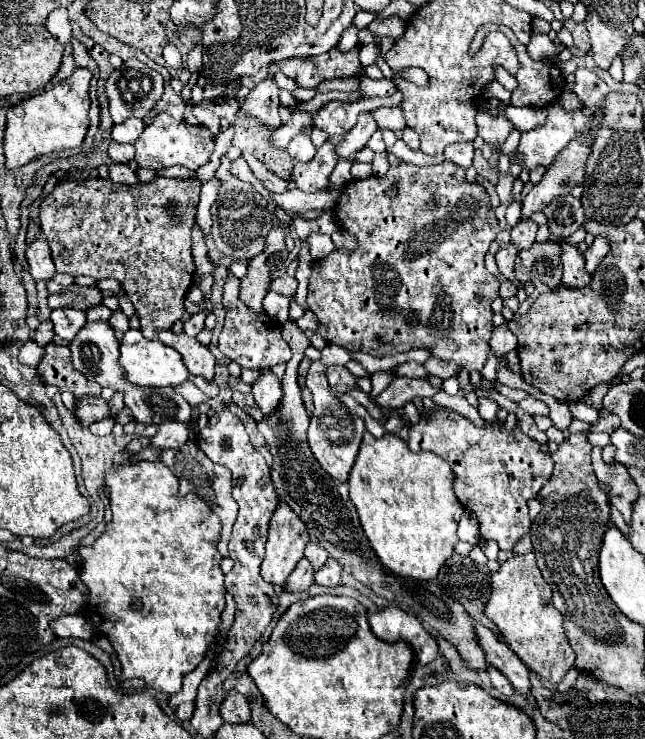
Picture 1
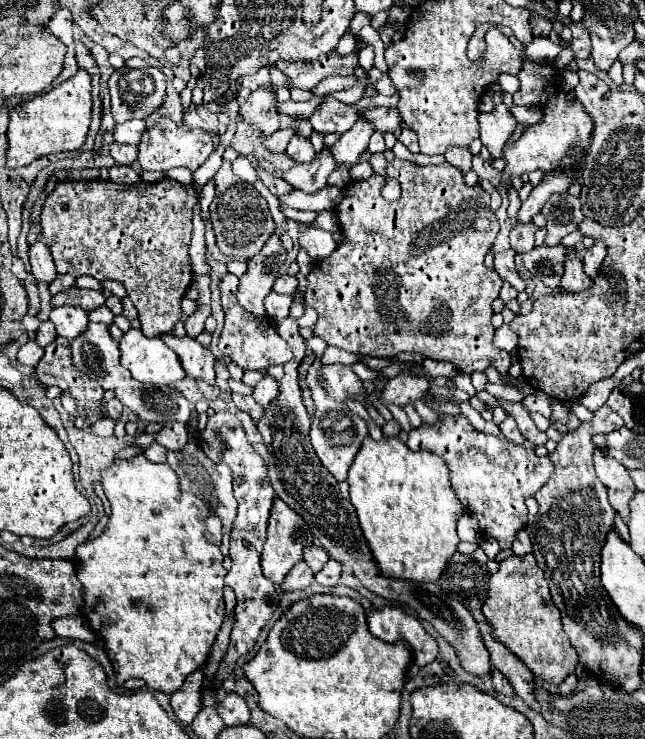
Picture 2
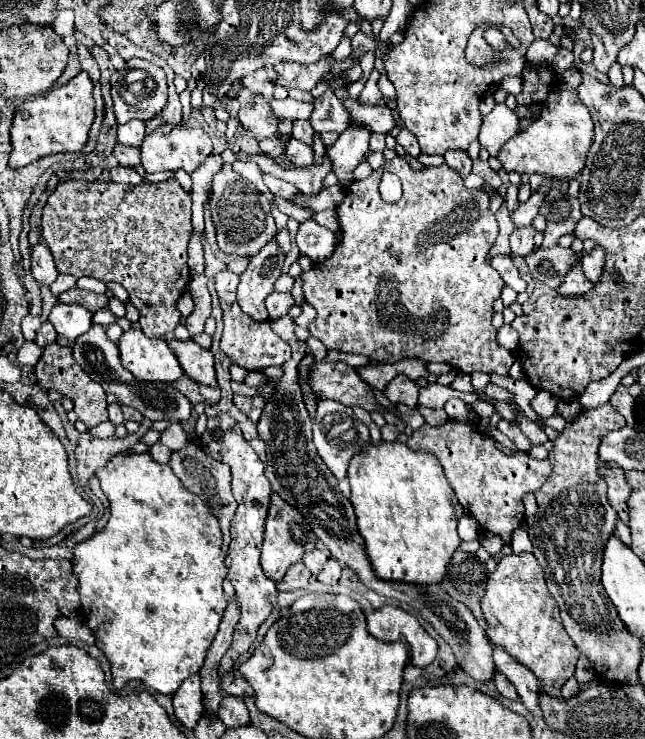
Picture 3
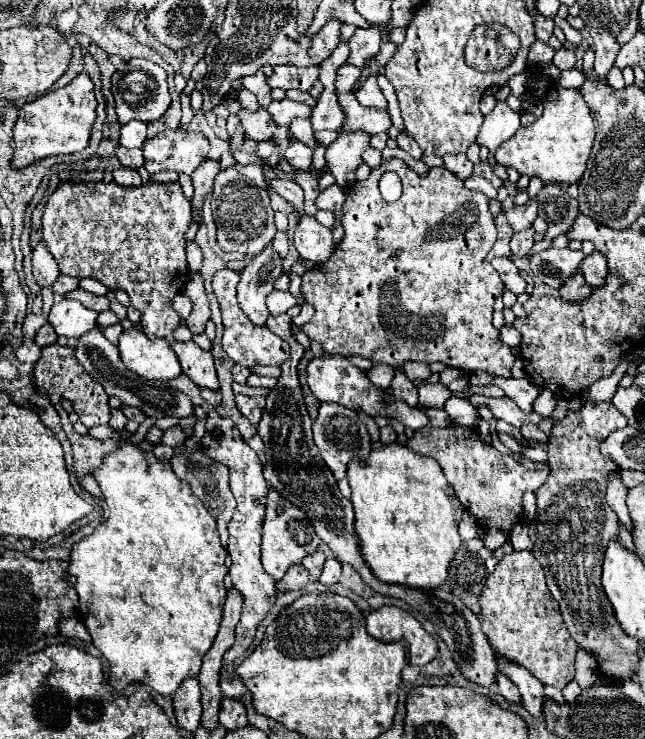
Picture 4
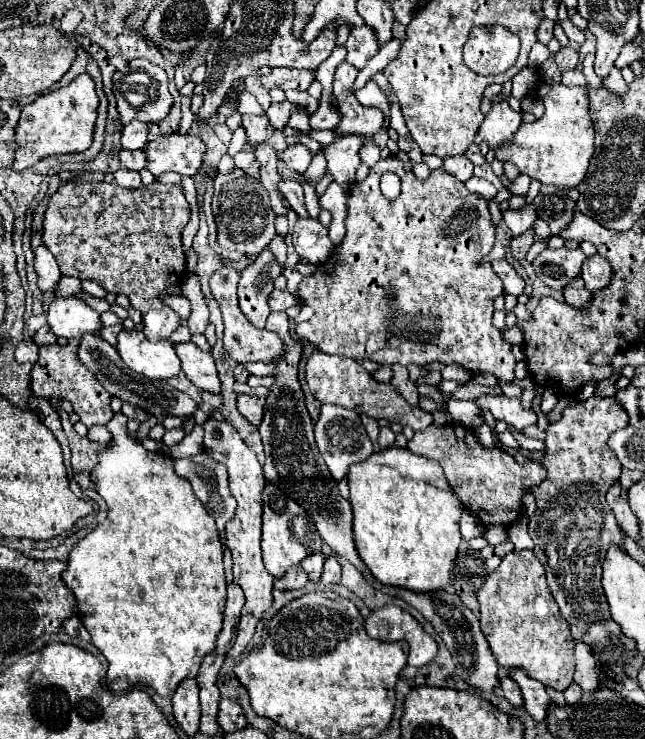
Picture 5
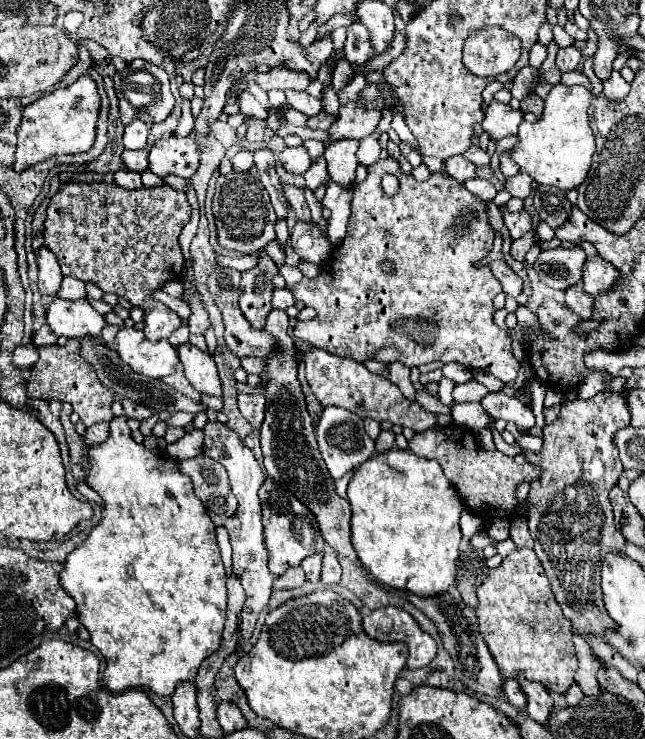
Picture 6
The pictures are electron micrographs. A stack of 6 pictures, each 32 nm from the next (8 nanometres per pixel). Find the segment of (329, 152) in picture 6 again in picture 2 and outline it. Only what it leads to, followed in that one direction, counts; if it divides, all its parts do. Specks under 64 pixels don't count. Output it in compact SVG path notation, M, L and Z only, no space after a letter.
M358 120L348 132L344 132L340 140L330 148L336 166L352 168L354 164L358 164L362 152L368 150L370 136L372 136L372 124L364 124L364 120Z

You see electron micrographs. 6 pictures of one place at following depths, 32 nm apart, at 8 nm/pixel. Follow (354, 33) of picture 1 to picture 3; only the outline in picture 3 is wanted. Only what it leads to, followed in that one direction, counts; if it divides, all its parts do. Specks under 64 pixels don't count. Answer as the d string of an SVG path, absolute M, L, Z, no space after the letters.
M342 38L342 42L336 46L336 50L332 52L332 60L334 62L344 62L352 52L352 46L350 46L350 38Z

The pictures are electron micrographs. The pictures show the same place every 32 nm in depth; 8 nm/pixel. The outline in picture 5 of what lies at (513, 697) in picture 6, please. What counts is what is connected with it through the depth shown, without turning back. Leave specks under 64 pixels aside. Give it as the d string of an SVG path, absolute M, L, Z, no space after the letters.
M502 676L500 680L502 680L500 690L502 690L504 698L506 698L514 708L522 708L522 706L524 706L524 698L522 698L522 692L518 690L518 684L516 684L510 676Z

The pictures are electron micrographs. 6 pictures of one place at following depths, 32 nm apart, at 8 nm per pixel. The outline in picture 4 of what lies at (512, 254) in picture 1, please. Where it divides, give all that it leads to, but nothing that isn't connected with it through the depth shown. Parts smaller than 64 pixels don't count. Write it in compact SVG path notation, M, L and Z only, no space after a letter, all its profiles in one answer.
M494 258L492 266L496 268L496 272L500 274L506 290L514 292L514 294L522 294L526 290L526 282L524 278L518 274L518 268L514 266L514 262L510 258Z

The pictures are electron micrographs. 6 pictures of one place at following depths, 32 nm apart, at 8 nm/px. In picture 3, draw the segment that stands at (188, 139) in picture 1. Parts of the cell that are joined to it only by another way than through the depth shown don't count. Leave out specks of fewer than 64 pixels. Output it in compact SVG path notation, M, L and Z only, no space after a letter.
M164 124L156 132L146 134L140 150L142 150L142 166L146 172L180 170L182 168L188 174L192 174L204 162L204 158L212 152L212 142L204 130L190 130L184 126Z

